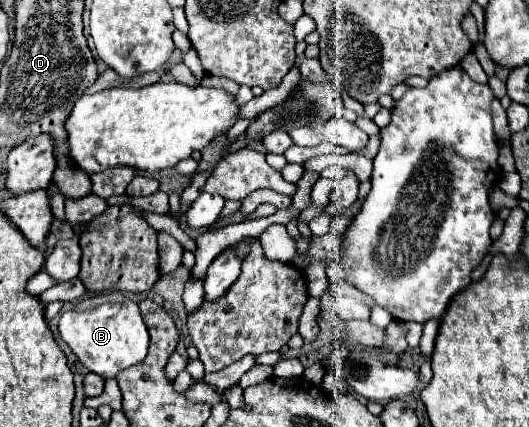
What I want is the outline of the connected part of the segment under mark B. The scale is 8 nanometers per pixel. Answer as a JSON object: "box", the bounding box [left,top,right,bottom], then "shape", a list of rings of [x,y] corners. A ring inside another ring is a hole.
{"box":[58,293,150,379],"shape":[[[102,293],[76,301],[72,309],[62,313],[58,321],[58,333],[78,361],[104,379],[116,377],[130,365],[140,363],[146,357],[150,343],[150,335],[140,317],[138,305],[122,293]]]}

